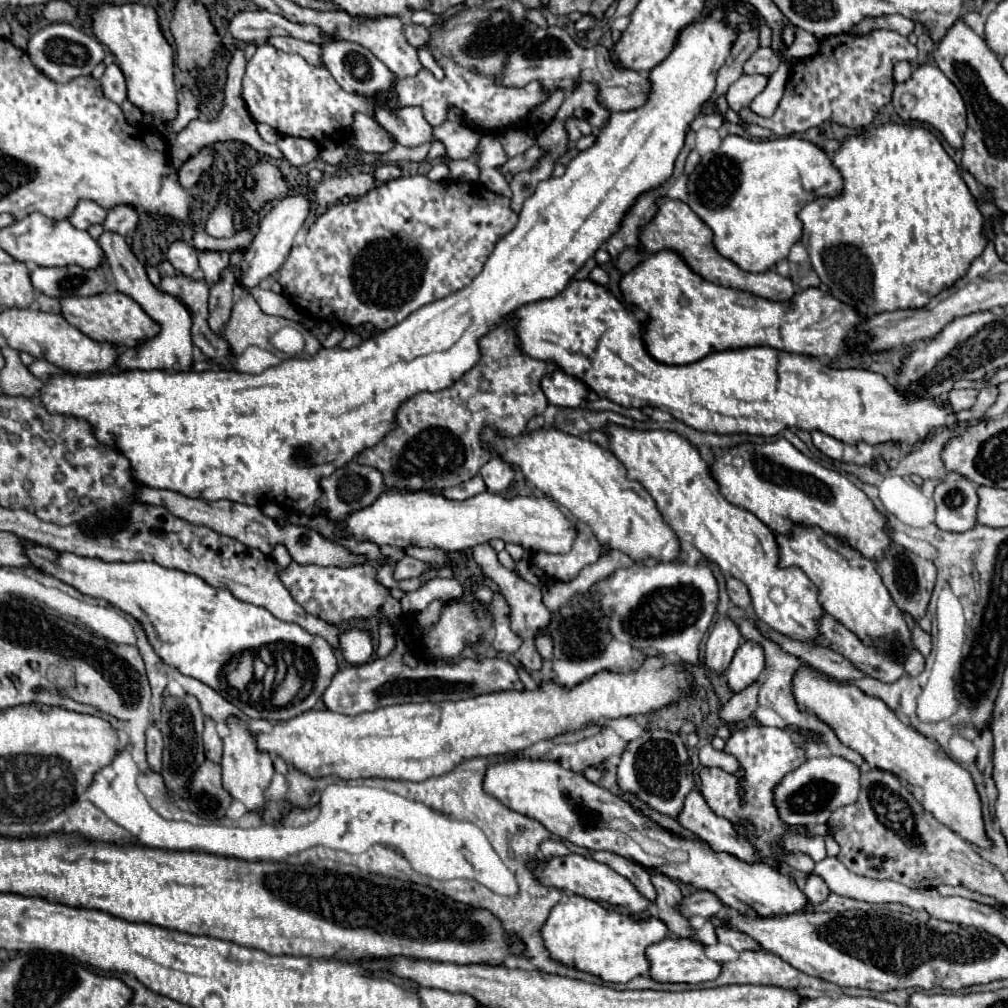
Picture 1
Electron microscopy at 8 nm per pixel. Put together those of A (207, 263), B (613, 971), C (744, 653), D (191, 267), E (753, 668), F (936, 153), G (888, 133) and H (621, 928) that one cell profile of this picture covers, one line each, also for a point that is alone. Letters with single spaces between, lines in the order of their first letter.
A
B H
C E
D
F G

